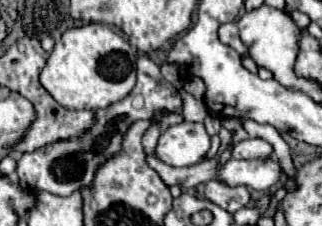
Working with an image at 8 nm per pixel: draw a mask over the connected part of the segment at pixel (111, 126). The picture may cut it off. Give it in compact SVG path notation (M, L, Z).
M141 54L137 60L137 84L135 84L133 92L127 98L123 98L121 102L111 104L103 110L97 110L97 114L95 114L97 124L89 132L85 132L79 140L63 140L63 142L47 144L35 152L23 154L17 160L19 184L23 184L23 188L31 188L31 192L47 190L55 196L69 196L69 194L81 190L83 186L89 186L93 182L93 174L95 174L97 166L101 166L105 160L109 160L121 148L121 138L123 138L125 130L129 128L129 124L139 118L145 118L145 120L151 118L151 114L155 110L179 112L181 100L177 96L175 86L163 78L159 66L149 56Z

